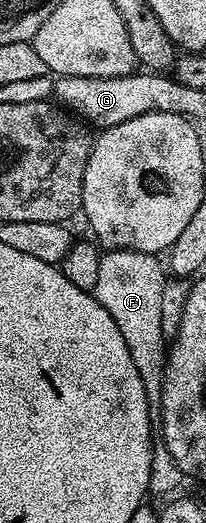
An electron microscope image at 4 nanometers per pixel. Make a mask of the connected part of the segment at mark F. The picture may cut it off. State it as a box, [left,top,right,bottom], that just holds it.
[92,250,184,496]

